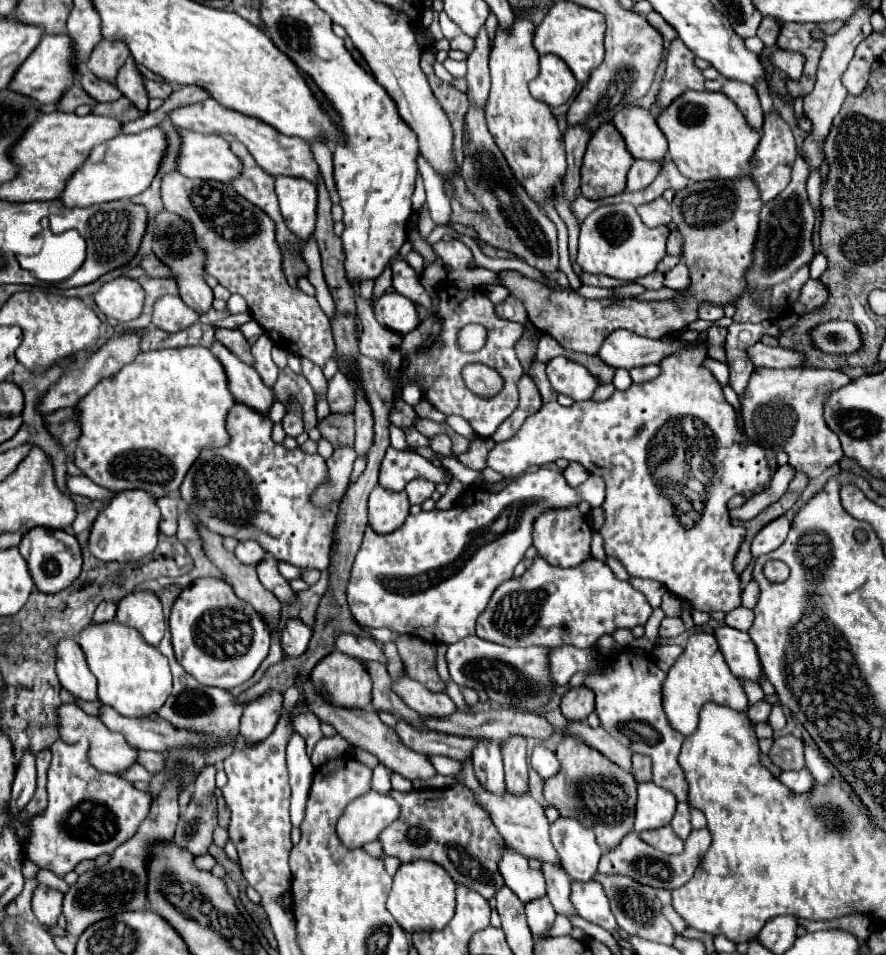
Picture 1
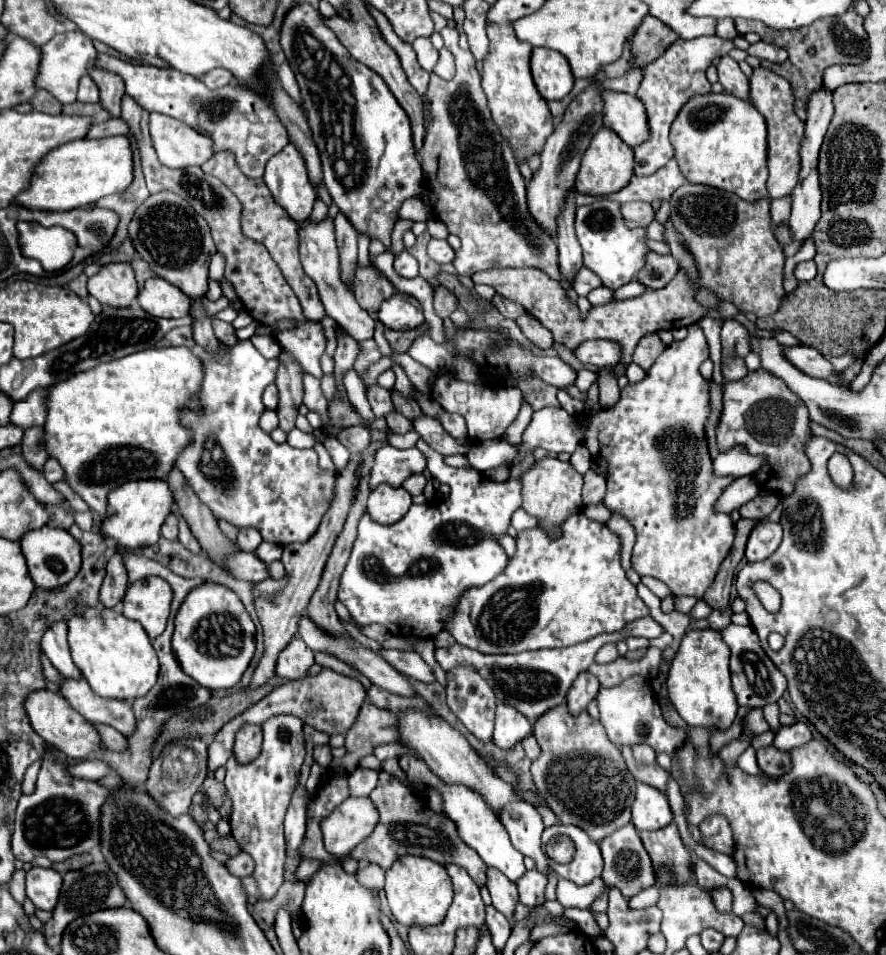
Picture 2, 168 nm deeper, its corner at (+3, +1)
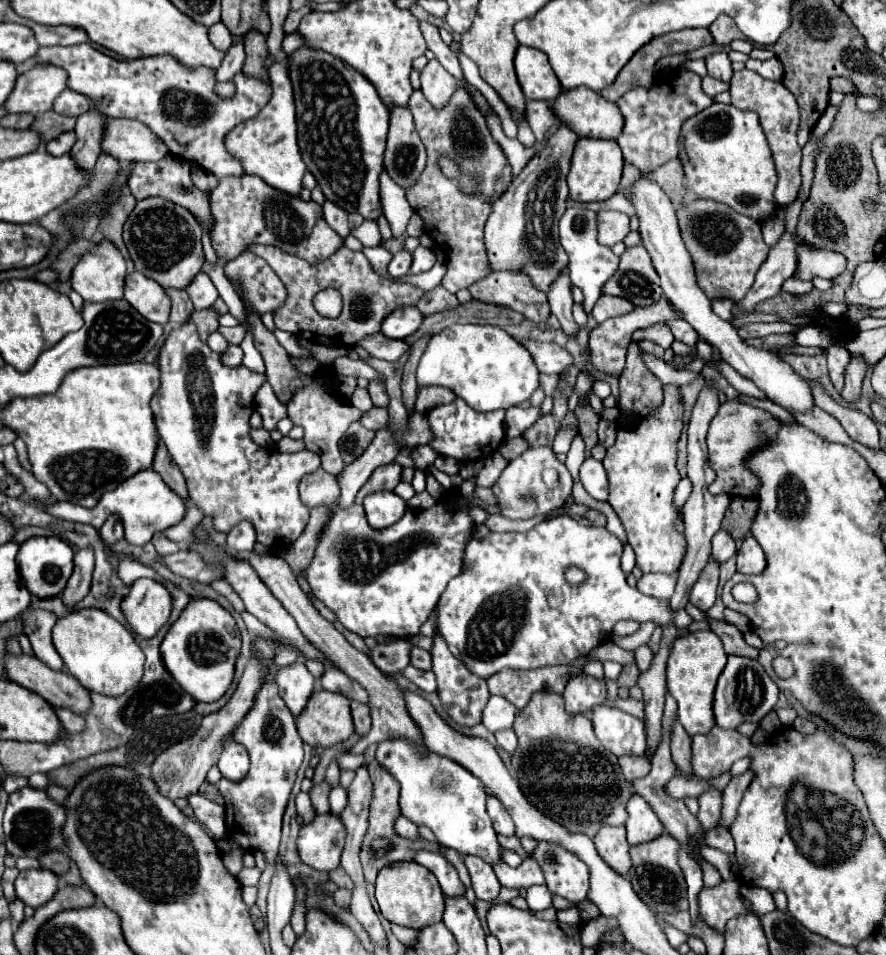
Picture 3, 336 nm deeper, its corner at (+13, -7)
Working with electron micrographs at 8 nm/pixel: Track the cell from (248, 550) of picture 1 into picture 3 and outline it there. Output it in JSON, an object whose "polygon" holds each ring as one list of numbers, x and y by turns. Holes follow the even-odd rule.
{"polygon":[[246,520,236,524,236,528,228,532,228,548,236,552,252,552,254,542,256,542,256,532,252,524,248,524]]}

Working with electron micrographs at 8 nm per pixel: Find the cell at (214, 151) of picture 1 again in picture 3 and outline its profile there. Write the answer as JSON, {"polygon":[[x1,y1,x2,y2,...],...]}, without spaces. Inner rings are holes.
{"polygon":[[106,118,104,134,102,134,102,152,114,156,118,162,132,162,132,160,136,160,136,162,156,162,156,160,160,160,168,154,168,148,150,128,146,128,138,120]]}

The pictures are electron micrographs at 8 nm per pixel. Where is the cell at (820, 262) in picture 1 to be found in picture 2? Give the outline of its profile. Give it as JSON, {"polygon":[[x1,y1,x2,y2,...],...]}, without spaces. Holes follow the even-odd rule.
{"polygon":[[810,260,810,262,802,262,802,264,796,264,794,274,796,274,798,280,810,280,810,278,814,278,814,276,816,276,816,264,814,264,814,260]]}

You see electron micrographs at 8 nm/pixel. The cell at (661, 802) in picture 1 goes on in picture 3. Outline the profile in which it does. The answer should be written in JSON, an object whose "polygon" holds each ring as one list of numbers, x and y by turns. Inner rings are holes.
{"polygon":[[638,794,628,800,628,820,626,820,626,840,630,846,650,842,664,832,660,818,652,812,652,806]]}

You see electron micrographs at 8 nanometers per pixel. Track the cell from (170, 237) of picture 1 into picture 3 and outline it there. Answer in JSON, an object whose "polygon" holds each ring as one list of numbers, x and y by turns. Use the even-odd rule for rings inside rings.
{"polygon":[[166,198,138,200,136,208,124,224,124,242,134,266,144,276,156,280,162,288,186,288,204,264,200,242,202,230,194,214]]}

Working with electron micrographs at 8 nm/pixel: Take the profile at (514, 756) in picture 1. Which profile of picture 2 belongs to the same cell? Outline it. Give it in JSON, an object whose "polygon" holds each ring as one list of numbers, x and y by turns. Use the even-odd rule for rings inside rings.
{"polygon":[[498,704,496,706,496,730,494,730,494,744,504,750,512,752,518,742,522,742,532,732,532,724,522,716,518,710]]}

